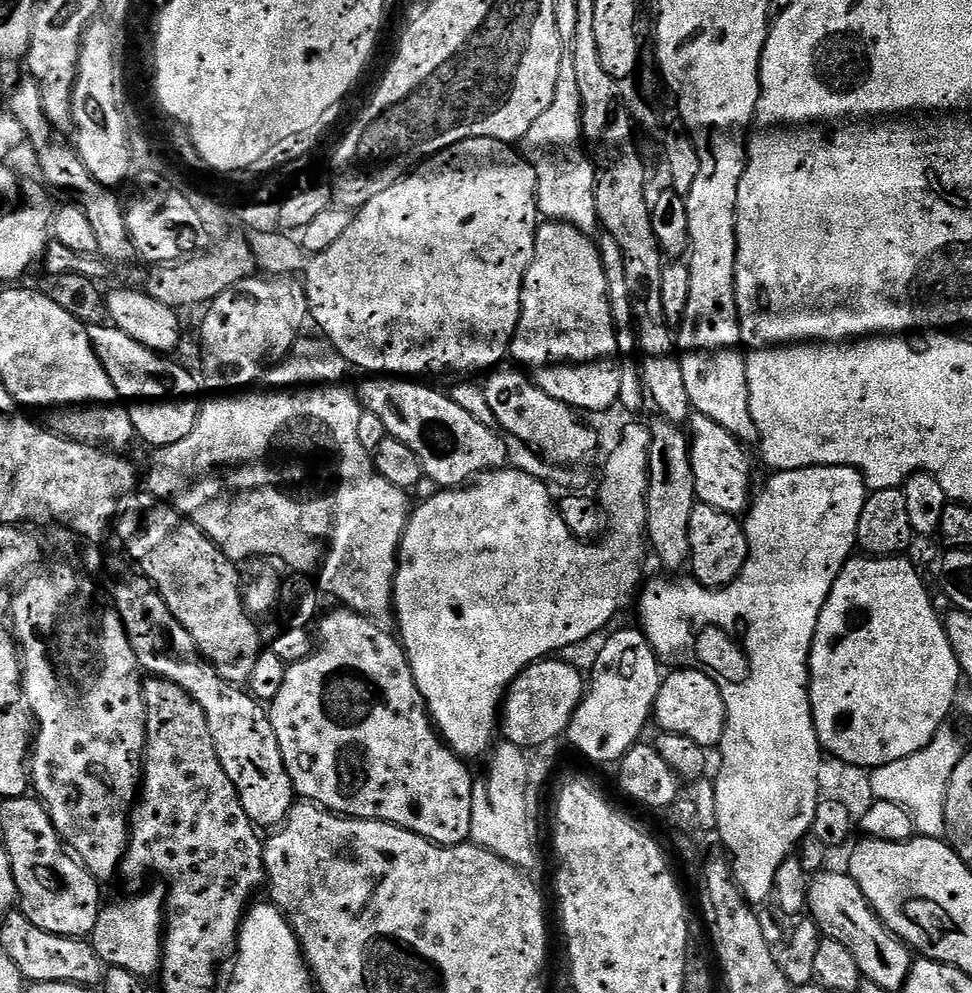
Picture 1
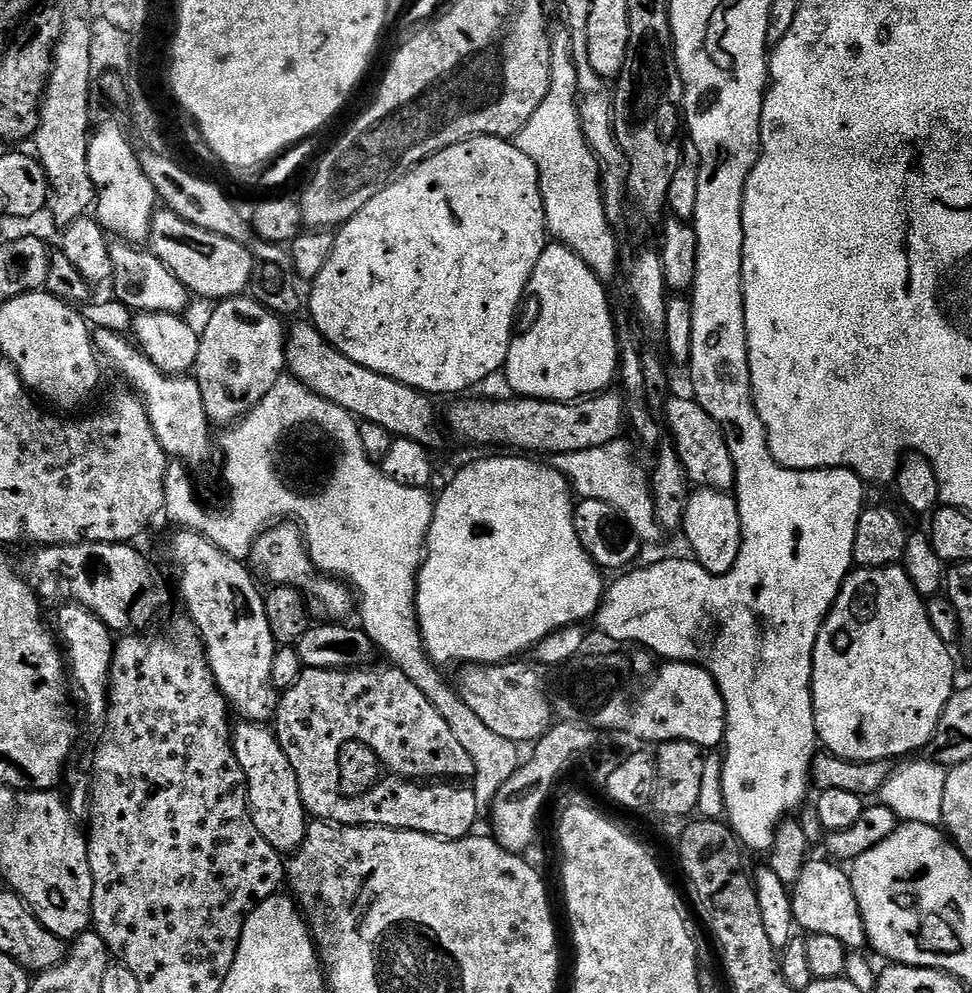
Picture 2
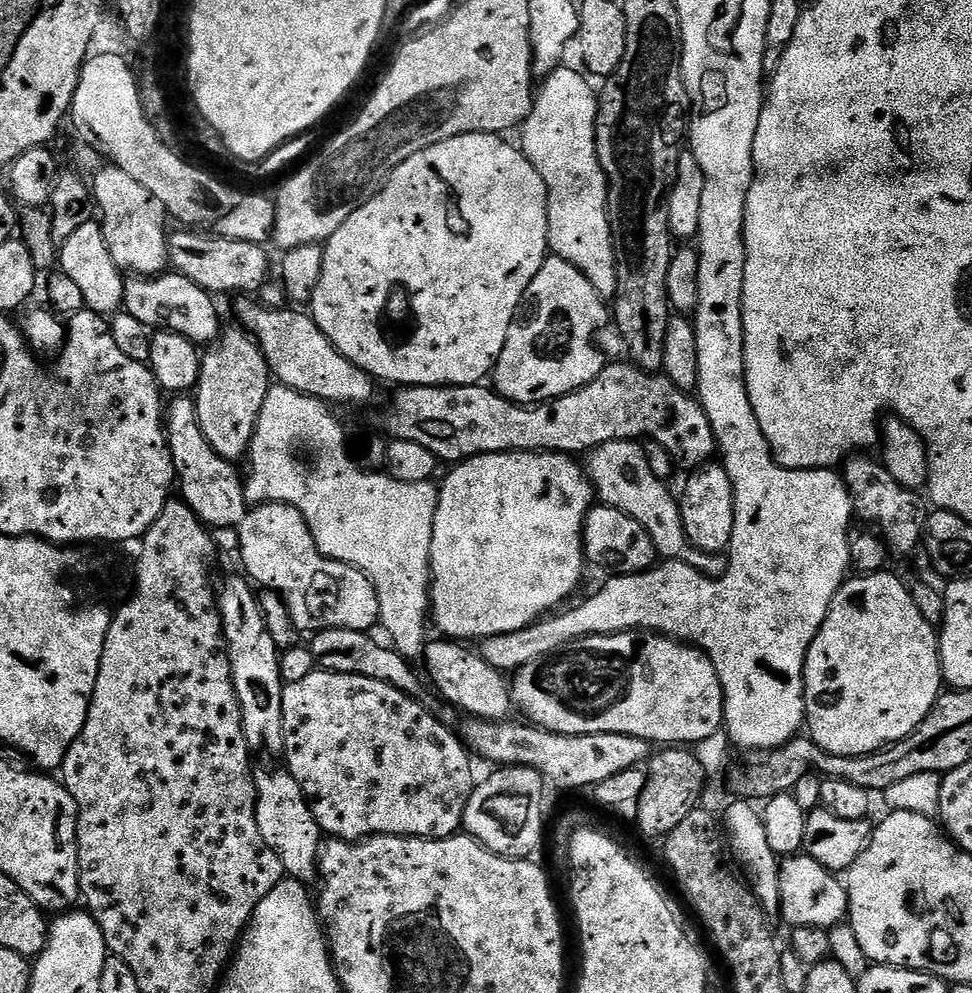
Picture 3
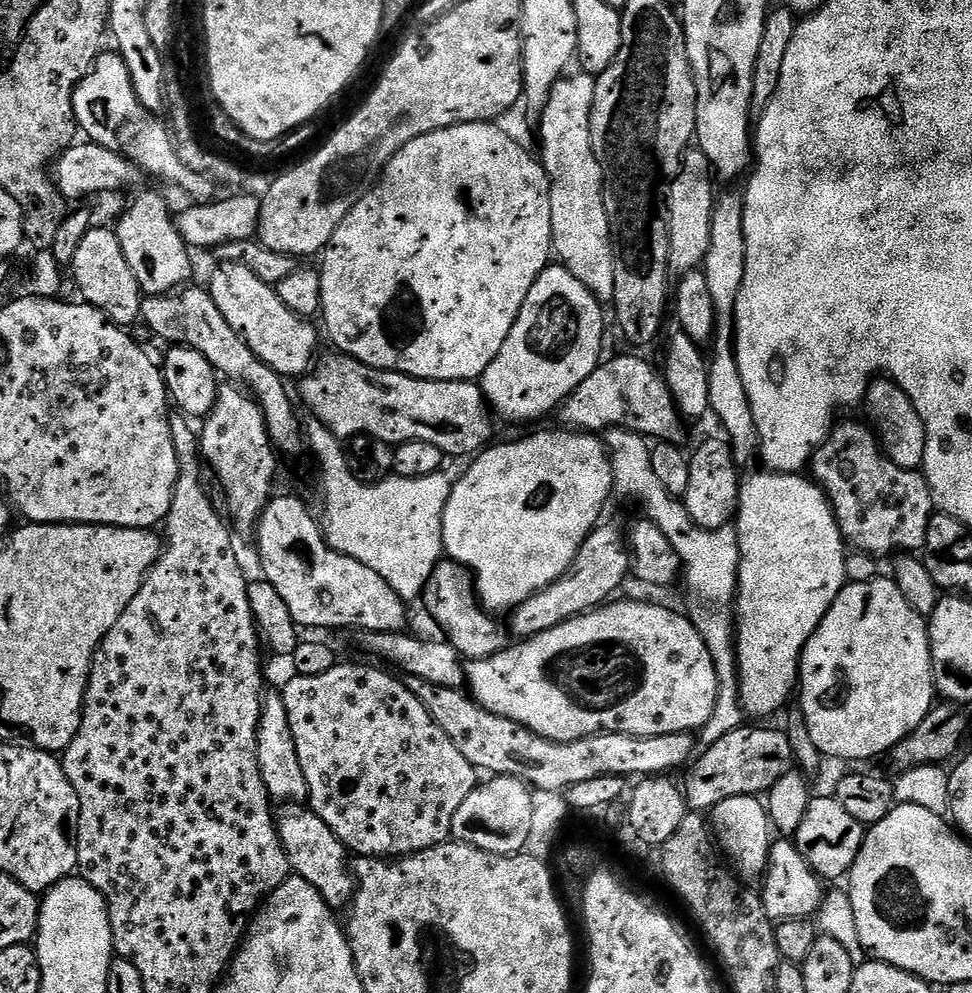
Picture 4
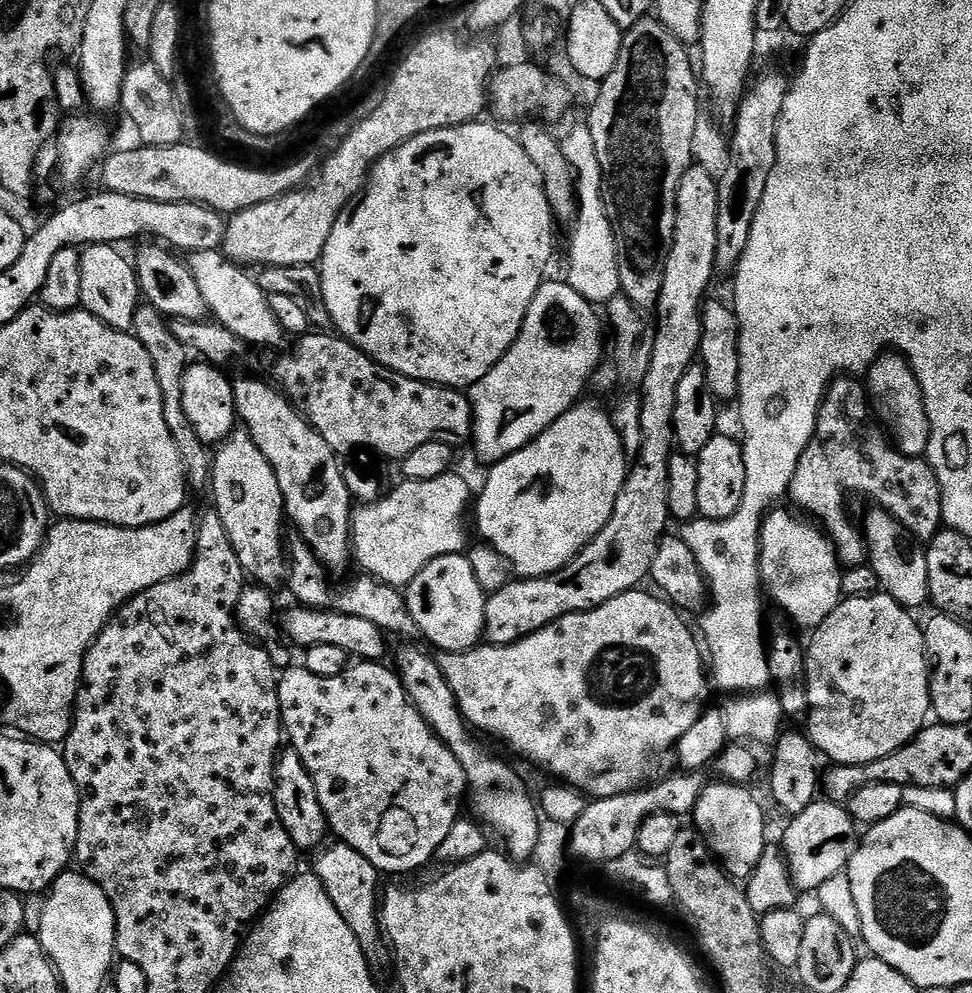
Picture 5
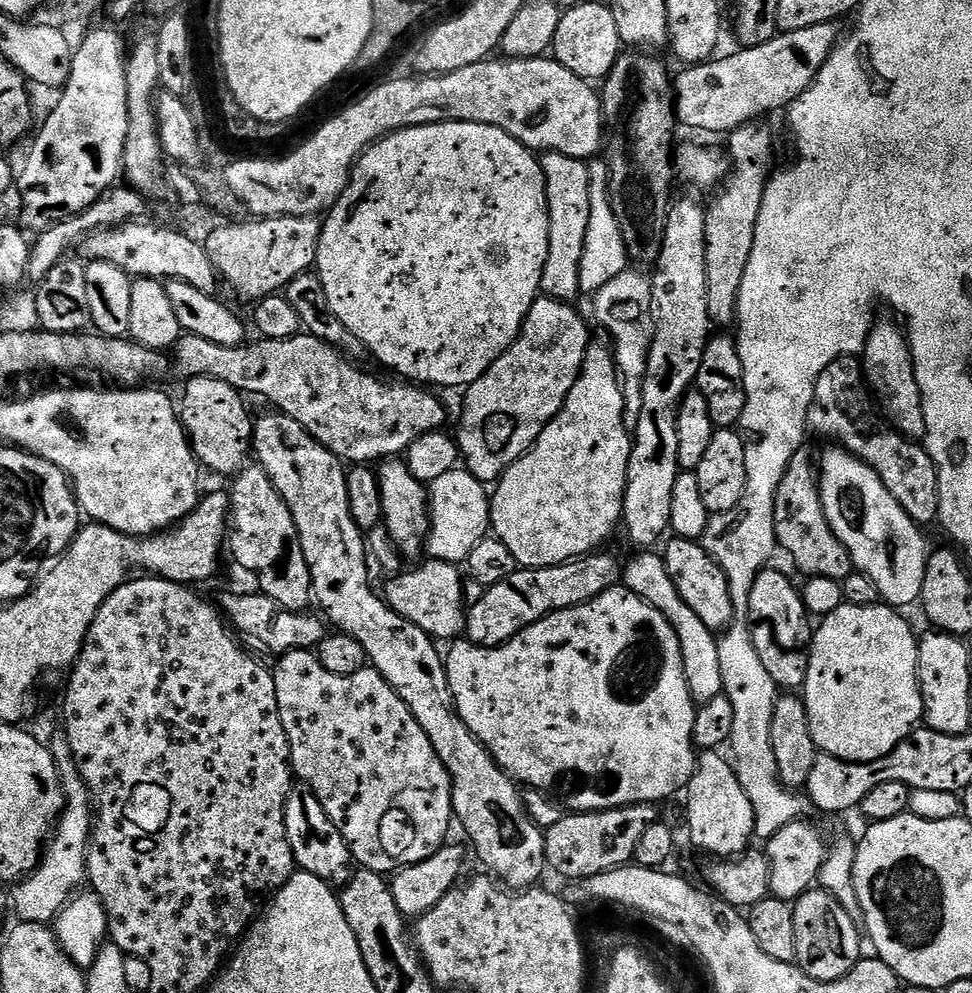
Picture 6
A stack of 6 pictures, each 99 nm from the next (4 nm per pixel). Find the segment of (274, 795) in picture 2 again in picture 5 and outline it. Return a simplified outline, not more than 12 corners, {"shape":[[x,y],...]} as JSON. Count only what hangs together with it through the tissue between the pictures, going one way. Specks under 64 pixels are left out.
{"shape":[[348,844],[315,853],[314,874],[365,958],[382,948],[381,873]]}

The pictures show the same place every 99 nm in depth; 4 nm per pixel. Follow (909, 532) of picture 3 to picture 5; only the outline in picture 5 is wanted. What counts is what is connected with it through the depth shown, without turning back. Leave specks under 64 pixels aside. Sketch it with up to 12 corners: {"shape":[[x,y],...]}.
{"shape":[[828,385],[788,487],[841,569],[866,560],[844,488],[879,507],[917,541],[944,518],[936,471],[903,456],[865,385]]}

